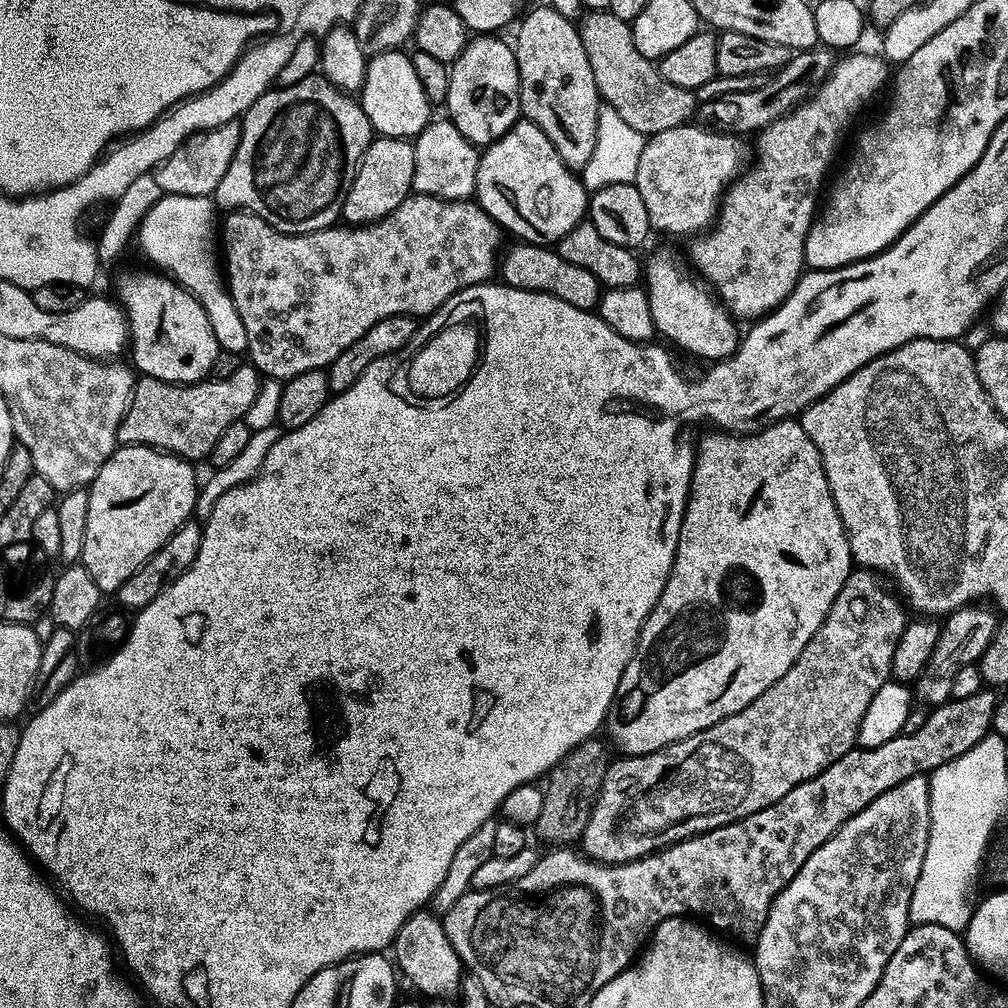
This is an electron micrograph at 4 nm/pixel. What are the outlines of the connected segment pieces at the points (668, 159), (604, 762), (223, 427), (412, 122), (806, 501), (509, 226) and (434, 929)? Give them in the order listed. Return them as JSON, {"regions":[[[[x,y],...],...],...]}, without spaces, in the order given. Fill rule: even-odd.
{"regions":[[[[685,126],[651,137],[638,162],[636,189],[657,233],[696,238],[717,223],[724,197],[745,171],[745,141],[738,136]]],[[[593,738],[576,747],[565,760],[557,764],[546,777],[548,786],[543,789],[545,806],[542,816],[534,825],[537,832],[552,850],[560,850],[565,846],[572,846],[575,842],[583,841],[584,831],[592,817],[596,799],[604,785],[604,779],[610,767],[608,752],[610,748],[603,739]]],[[[244,364],[226,381],[209,379],[202,384],[182,385],[167,384],[149,376],[137,379],[132,404],[124,419],[125,425],[133,424],[127,443],[155,448],[181,460],[211,457],[214,446],[218,446],[218,438],[222,438],[230,426],[241,423],[254,406],[261,383],[261,375],[250,364]]],[[[400,50],[369,59],[362,107],[370,118],[373,133],[389,140],[415,141],[434,120],[434,106],[428,101],[418,70],[414,70],[412,56]]],[[[789,418],[769,423],[755,434],[718,435],[722,436],[708,436],[701,444],[699,441],[696,469],[692,472],[692,491],[688,498],[688,509],[684,511],[680,545],[676,551],[672,573],[666,582],[662,598],[648,616],[648,621],[644,623],[640,640],[636,643],[634,658],[630,666],[626,666],[626,674],[618,686],[616,701],[612,703],[612,709],[608,712],[607,739],[611,747],[615,751],[617,748],[625,757],[654,754],[680,740],[705,732],[718,722],[746,710],[746,706],[750,706],[759,696],[766,694],[766,690],[770,690],[770,686],[774,686],[774,682],[781,680],[790,670],[790,666],[798,662],[802,650],[810,646],[814,634],[822,630],[834,602],[838,602],[838,594],[842,594],[854,571],[848,531],[838,514],[838,506],[832,497],[824,463],[818,454],[818,446],[814,446],[810,434],[806,434],[803,423]]],[[[521,122],[481,155],[475,199],[505,233],[513,232],[520,239],[517,241],[532,246],[556,246],[570,230],[585,223],[590,193],[583,179],[564,165],[540,127]]],[[[428,910],[415,912],[402,926],[394,941],[395,963],[399,971],[421,992],[433,1001],[443,1001],[450,996],[459,997],[462,992],[462,965],[460,955],[446,938],[446,930],[439,915]]]]}

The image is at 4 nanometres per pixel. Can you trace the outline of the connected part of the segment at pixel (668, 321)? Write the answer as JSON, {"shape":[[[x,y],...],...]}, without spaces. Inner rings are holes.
{"shape":[[[658,252],[644,264],[644,284],[657,333],[694,356],[712,360],[708,362],[729,360],[736,355],[742,332],[717,297],[703,283],[692,281],[675,262],[672,253]]]}

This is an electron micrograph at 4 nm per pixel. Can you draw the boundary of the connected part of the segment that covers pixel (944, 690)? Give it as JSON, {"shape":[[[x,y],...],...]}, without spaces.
{"shape":[[[968,605],[947,617],[924,675],[914,686],[914,694],[919,701],[921,699],[932,704],[928,706],[934,708],[947,704],[953,697],[953,686],[958,674],[968,666],[977,665],[984,656],[999,628],[1000,621],[993,609],[990,611],[984,607],[986,606]]]}

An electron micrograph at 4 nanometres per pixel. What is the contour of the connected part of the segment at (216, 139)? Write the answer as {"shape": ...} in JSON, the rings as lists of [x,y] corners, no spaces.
{"shape":[[[237,122],[191,136],[155,173],[161,193],[186,198],[215,197],[218,186],[222,186],[222,178],[226,178],[226,170],[230,170],[230,162],[234,162],[234,154],[238,154],[243,129],[243,123]]]}

